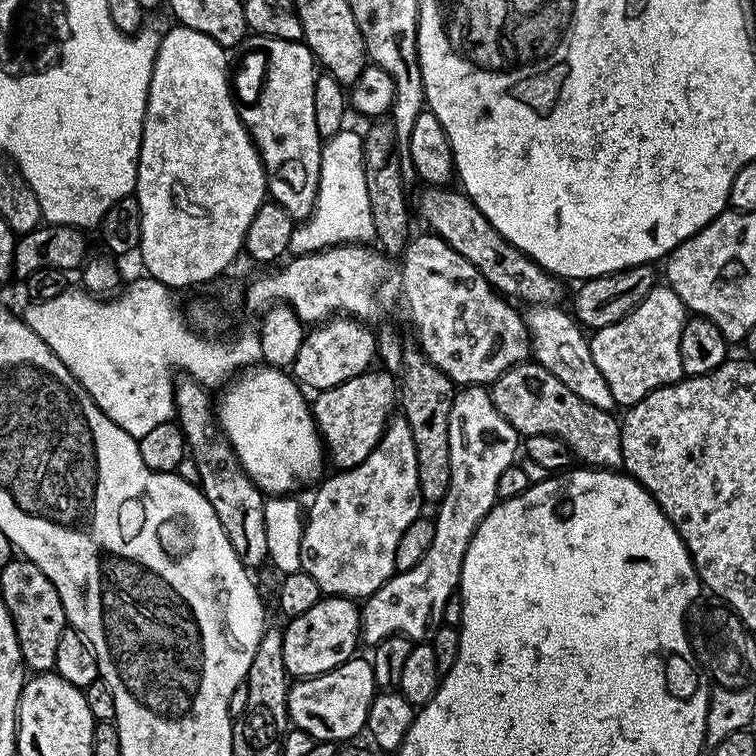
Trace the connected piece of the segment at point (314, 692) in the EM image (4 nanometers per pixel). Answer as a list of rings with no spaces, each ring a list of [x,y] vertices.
[[[353,658],[334,670],[297,679],[288,690],[288,718],[316,742],[352,742],[365,731],[372,697],[378,689],[371,659]]]

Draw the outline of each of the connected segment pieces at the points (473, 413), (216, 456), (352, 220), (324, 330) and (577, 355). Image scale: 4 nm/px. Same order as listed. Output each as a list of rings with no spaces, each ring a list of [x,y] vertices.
[[[484,386],[461,387],[450,406],[450,482],[444,500],[435,509],[434,542],[430,542],[430,550],[422,554],[422,562],[418,562],[418,566],[405,572],[396,572],[373,596],[363,601],[360,608],[360,638],[365,645],[375,646],[392,636],[407,636],[413,642],[431,641],[432,633],[444,624],[446,602],[460,587],[462,562],[466,558],[472,535],[476,533],[476,527],[484,515],[497,503],[498,478],[502,475],[502,470],[513,467],[515,460],[512,459],[516,452],[518,456],[516,428],[495,408],[491,391]]]
[[[177,379],[175,419],[184,432],[184,442],[190,453],[190,464],[192,460],[197,474],[200,475],[200,491],[203,492],[206,502],[214,506],[214,514],[218,514],[218,522],[222,522],[222,530],[226,530],[226,538],[230,538],[234,554],[238,554],[238,562],[242,562],[249,570],[255,570],[260,563],[264,564],[268,560],[263,522],[266,496],[241,468],[234,450],[229,446],[228,439],[216,422],[213,397],[211,400],[208,396],[211,396],[209,389],[197,380]]]
[[[341,130],[323,141],[320,149],[320,177],[316,205],[298,228],[298,244],[305,253],[318,252],[342,244],[359,244],[374,237],[374,218],[370,218],[370,197],[366,194],[363,135]]]
[[[336,316],[309,329],[290,369],[296,382],[314,392],[324,391],[369,371],[378,354],[376,336],[361,324],[353,317]]]
[[[532,306],[527,311],[530,352],[535,362],[554,374],[559,382],[582,398],[582,401],[611,413],[617,407],[616,399],[614,394],[610,394],[610,386],[606,386],[606,378],[602,378],[598,366],[594,366],[592,345],[581,325],[565,309],[564,313],[560,306]]]

